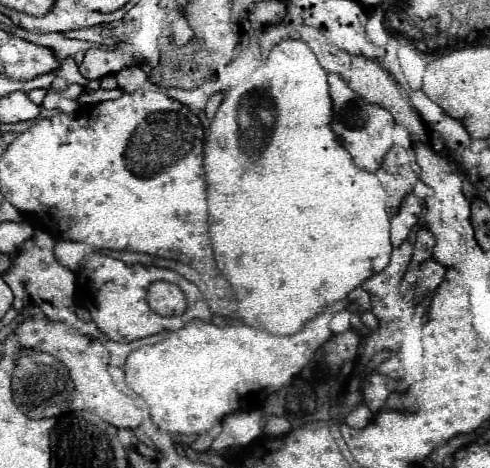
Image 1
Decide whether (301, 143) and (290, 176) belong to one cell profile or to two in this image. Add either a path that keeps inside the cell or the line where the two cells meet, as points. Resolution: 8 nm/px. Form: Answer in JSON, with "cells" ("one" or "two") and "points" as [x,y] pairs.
{"cells":"one","points":[[302,160]]}

